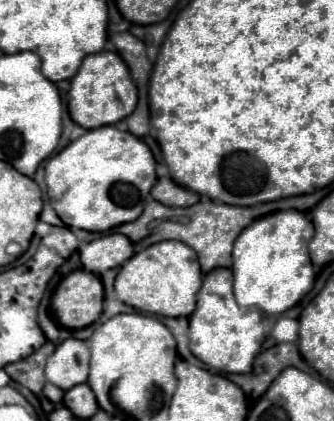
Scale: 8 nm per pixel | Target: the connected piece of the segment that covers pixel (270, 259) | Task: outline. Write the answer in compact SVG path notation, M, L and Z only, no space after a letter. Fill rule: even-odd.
M295 209L277 211L255 219L233 243L233 289L239 307L259 309L265 317L277 317L295 307L303 295L313 289L313 263L309 259L309 241L313 237L311 219Z

